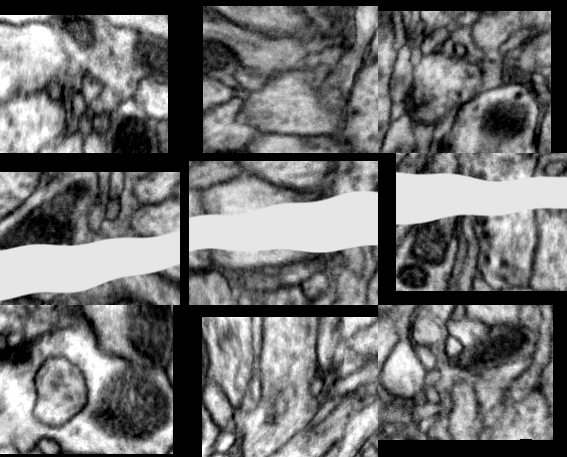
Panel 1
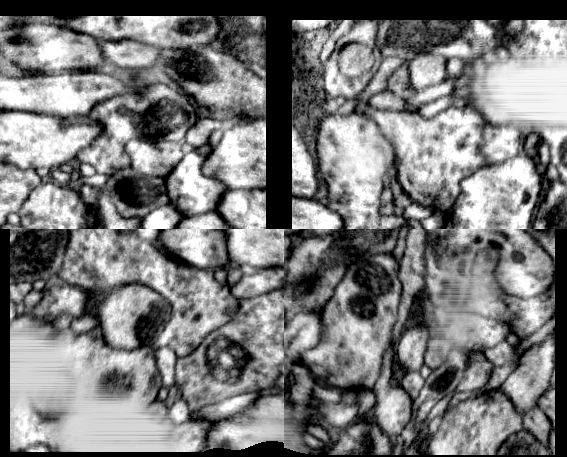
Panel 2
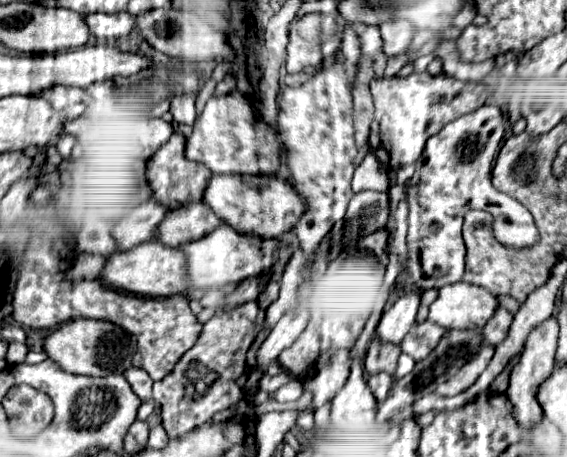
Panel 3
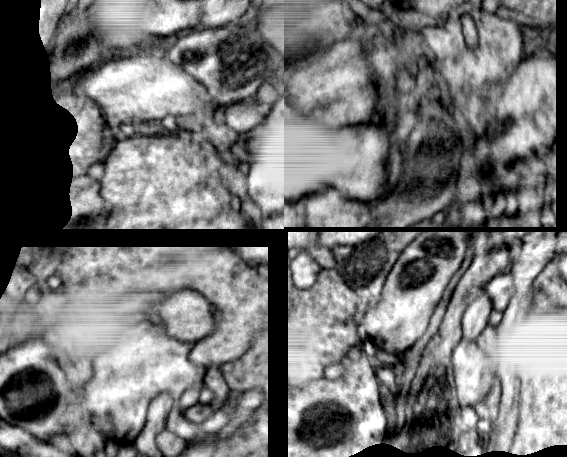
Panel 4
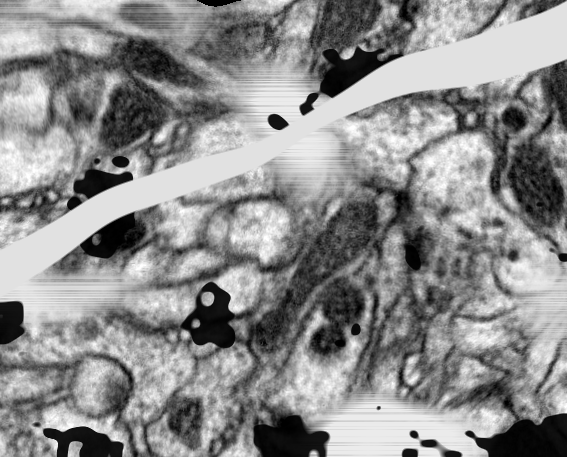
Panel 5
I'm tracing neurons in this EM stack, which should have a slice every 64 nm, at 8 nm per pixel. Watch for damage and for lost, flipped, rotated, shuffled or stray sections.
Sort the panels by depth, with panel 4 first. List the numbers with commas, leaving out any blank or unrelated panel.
4, 5, 2, 3, 1

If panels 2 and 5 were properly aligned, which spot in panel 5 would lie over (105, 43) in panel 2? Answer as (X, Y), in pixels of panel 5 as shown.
(46, 26)

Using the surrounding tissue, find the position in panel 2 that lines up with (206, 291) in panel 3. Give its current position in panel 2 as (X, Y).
(233, 269)

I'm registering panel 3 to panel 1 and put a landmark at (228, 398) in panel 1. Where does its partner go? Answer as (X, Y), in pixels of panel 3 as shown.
(149, 374)

